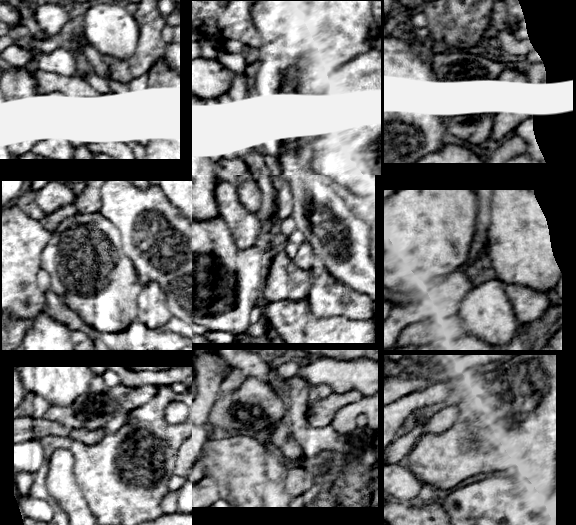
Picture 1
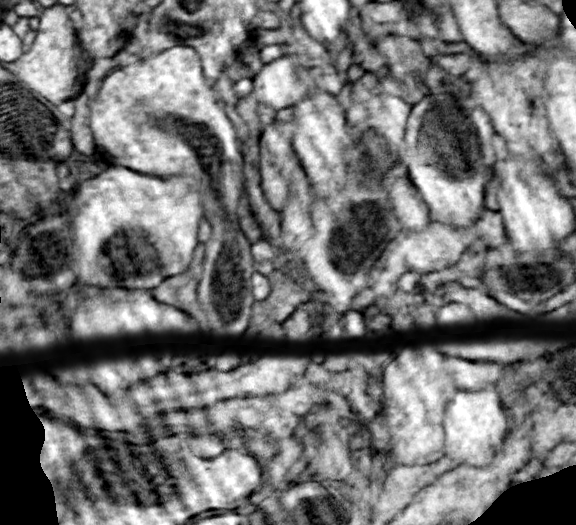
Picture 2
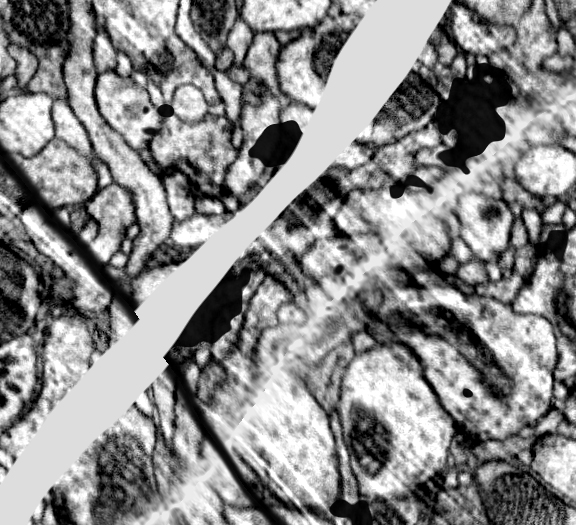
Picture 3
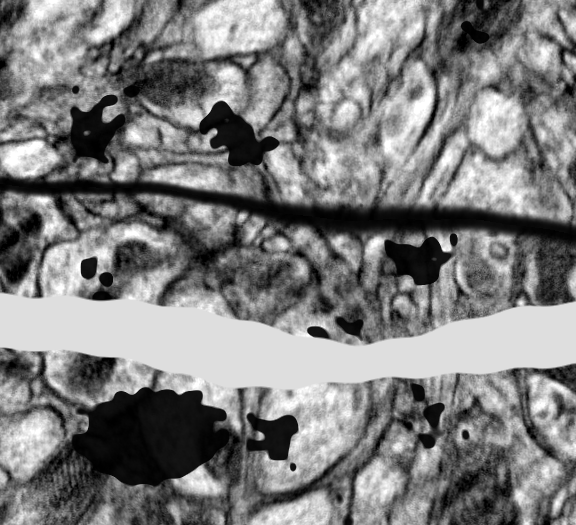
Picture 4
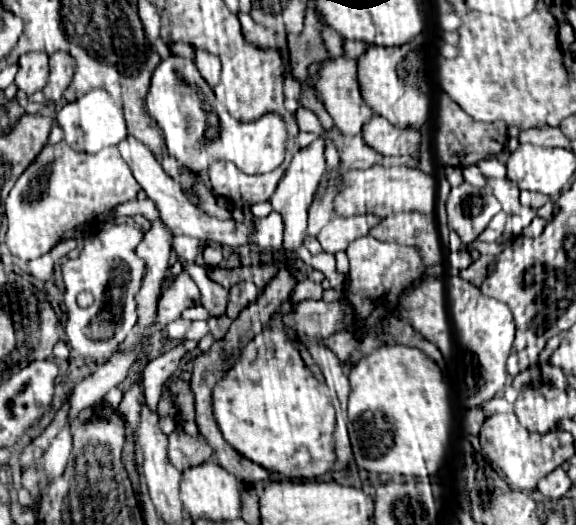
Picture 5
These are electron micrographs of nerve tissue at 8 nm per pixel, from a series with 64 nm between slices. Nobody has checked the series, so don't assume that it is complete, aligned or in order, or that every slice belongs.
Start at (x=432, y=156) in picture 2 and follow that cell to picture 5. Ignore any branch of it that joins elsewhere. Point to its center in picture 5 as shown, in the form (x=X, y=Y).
(x=411, y=84)

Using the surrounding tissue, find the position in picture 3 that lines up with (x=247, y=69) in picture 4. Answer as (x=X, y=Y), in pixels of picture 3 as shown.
(x=283, y=46)

